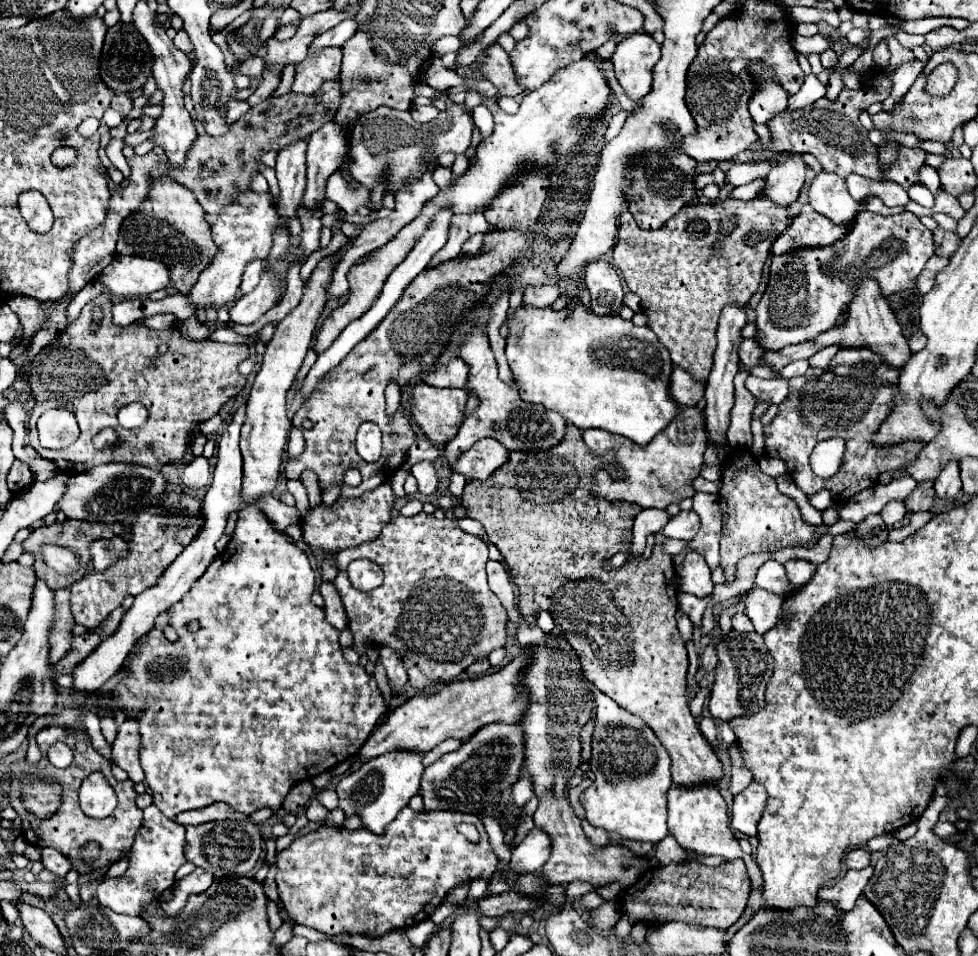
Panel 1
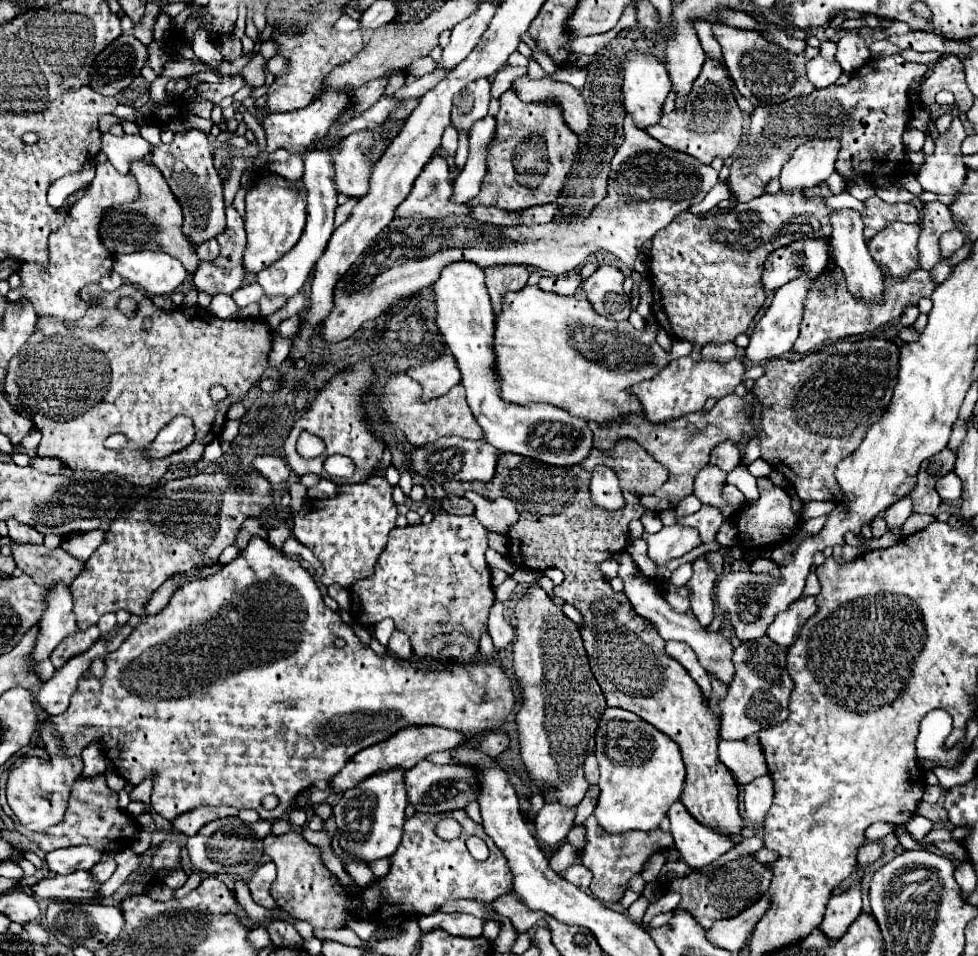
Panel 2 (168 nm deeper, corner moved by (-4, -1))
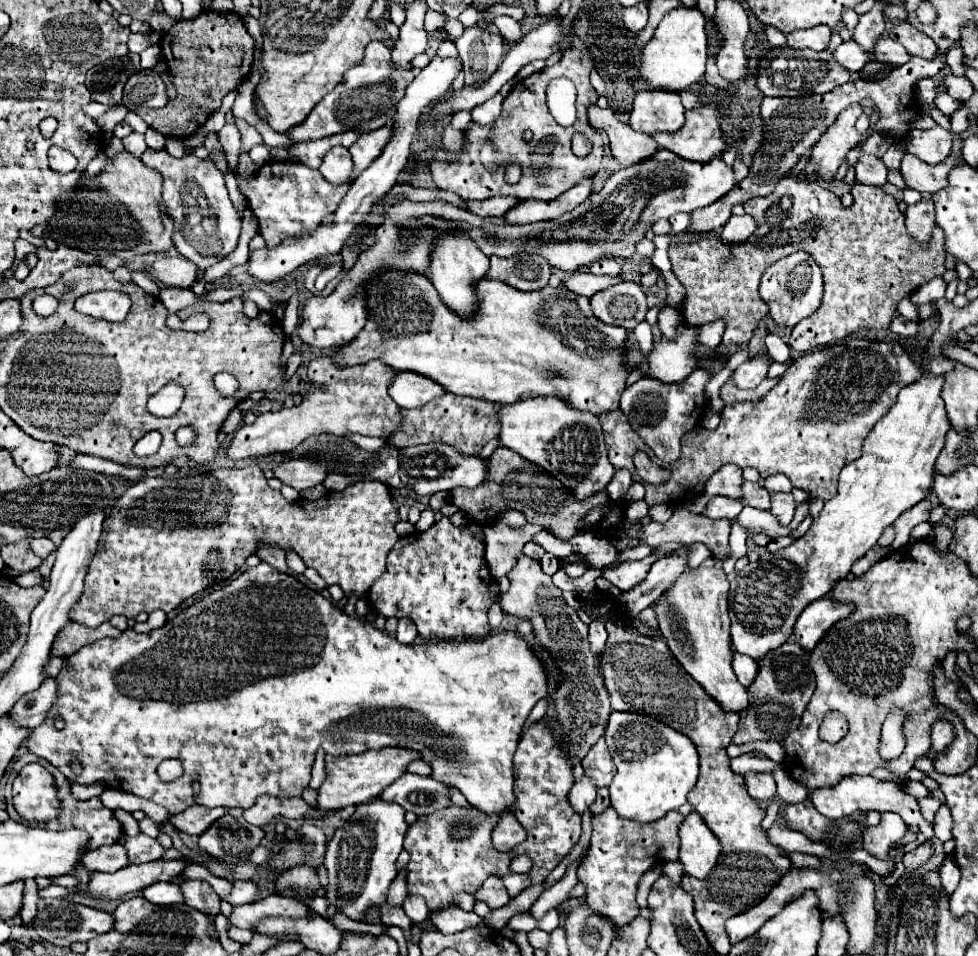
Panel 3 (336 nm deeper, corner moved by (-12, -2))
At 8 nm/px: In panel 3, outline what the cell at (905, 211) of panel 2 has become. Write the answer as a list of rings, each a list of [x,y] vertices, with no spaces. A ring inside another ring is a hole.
[[[784,178],[778,182],[776,190],[770,196],[752,198],[746,202],[746,214],[750,214],[758,224],[748,242],[730,244],[724,242],[720,236],[716,238],[702,236],[696,242],[670,244],[668,256],[672,262],[672,270],[686,290],[686,296],[680,304],[680,314],[684,318],[684,324],[702,326],[706,322],[724,320],[726,330],[722,336],[722,348],[732,352],[746,346],[754,330],[768,312],[768,304],[762,302],[758,294],[762,272],[776,260],[796,250],[808,250],[808,254],[812,254],[824,270],[824,298],[816,314],[802,319],[792,328],[790,347],[796,352],[814,352],[816,348],[830,346],[858,330],[874,330],[874,332],[888,330],[892,318],[898,316],[900,300],[910,296],[916,288],[920,288],[934,276],[942,276],[946,272],[944,232],[937,225],[937,233],[933,233],[928,250],[924,250],[906,234],[904,214],[898,210],[894,196],[886,194],[882,188],[864,184],[856,184],[852,194],[854,194],[854,204],[850,208],[844,208],[840,198],[834,196],[834,192],[822,188],[818,182],[808,182],[808,180],[796,182],[794,178]]]

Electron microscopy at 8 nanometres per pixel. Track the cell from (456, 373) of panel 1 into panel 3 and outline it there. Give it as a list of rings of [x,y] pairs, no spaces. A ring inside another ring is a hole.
[[[412,372],[396,374],[388,392],[394,398],[394,402],[402,408],[420,408],[432,398],[446,394],[446,390],[442,386],[436,386],[436,382],[432,382],[430,378]]]

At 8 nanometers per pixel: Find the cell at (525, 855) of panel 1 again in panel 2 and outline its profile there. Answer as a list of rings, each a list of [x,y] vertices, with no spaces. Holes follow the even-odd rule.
[[[546,803],[536,821],[534,821],[534,837],[540,845],[556,847],[566,841],[568,831],[574,827],[576,809],[562,807],[560,803]]]

